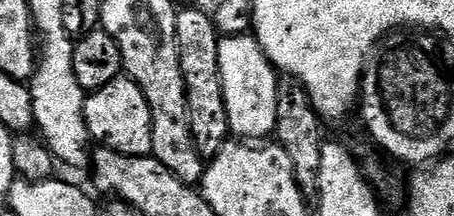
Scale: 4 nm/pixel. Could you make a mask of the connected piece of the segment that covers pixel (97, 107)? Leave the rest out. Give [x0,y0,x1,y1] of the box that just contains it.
[84,76,153,158]

